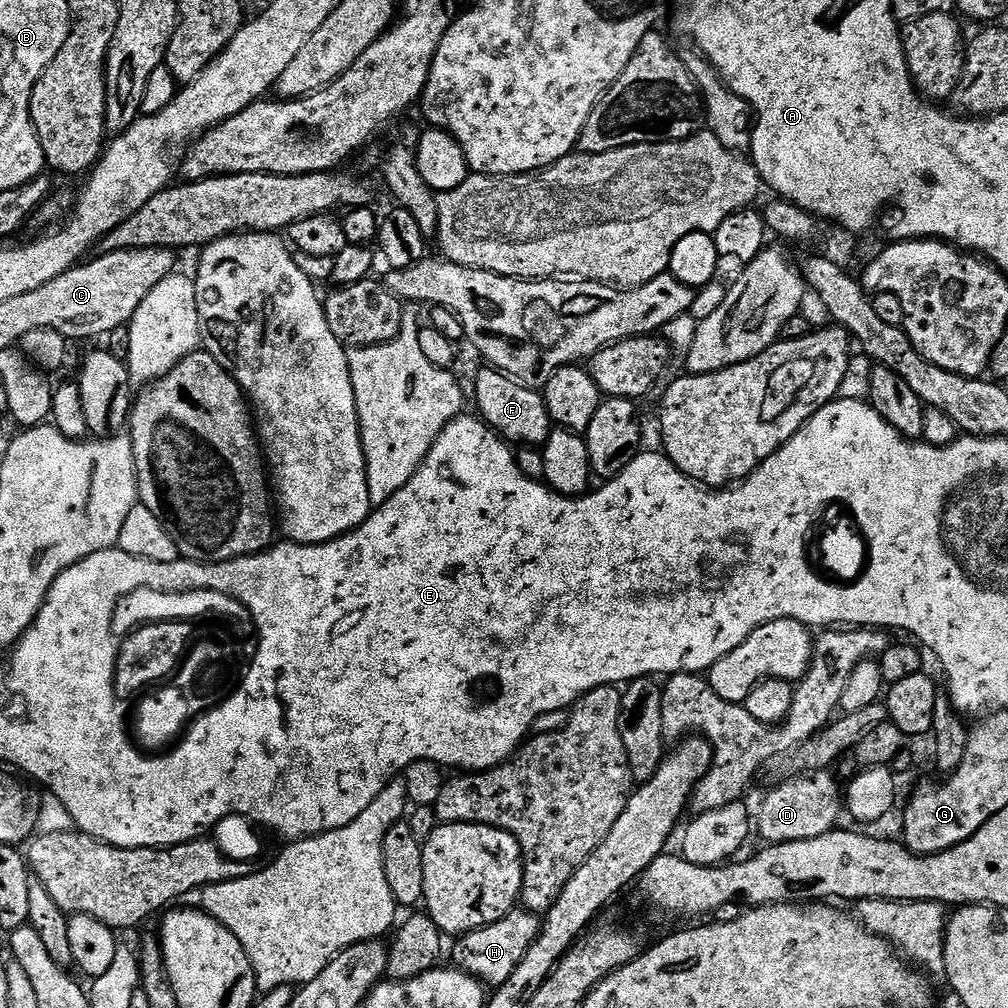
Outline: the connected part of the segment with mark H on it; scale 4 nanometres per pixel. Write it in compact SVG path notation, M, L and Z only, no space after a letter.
M527 910L514 911L505 920L488 924L485 928L479 928L459 937L455 941L456 949L454 944L450 956L456 959L453 960L455 967L462 972L470 973L485 985L505 984L510 974L514 974L518 964L522 962L522 958L526 958L530 946L534 946L540 933L541 923L541 917L537 913Z

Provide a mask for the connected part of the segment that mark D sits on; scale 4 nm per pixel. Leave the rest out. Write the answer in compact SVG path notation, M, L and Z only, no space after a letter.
M831 771L797 775L797 780L780 784L760 804L758 836L764 842L781 840L805 840L818 838L833 831L842 816L842 784L832 777Z

